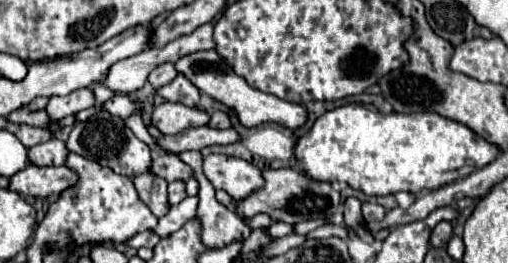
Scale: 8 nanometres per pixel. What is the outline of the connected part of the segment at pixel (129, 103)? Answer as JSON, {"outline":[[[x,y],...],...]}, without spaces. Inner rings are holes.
{"outline":[[[115,95],[103,107],[105,107],[105,111],[109,111],[111,115],[117,115],[121,119],[129,119],[131,115],[141,113],[141,103],[137,99],[133,99],[131,95]]]}

